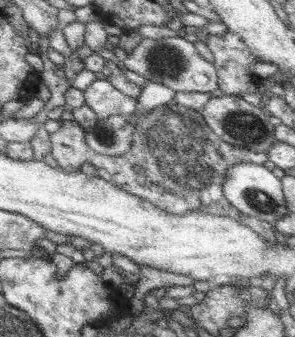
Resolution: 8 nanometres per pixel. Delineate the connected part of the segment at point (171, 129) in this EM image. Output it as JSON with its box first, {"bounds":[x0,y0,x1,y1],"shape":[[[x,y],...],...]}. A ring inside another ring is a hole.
{"bounds":[50,102,277,245],"shape":[[[173,102],[148,110],[139,115],[135,122],[131,148],[122,155],[104,155],[85,144],[83,128],[73,121],[62,121],[61,128],[50,135],[51,154],[57,166],[67,172],[80,169],[83,162],[95,168],[104,168],[111,174],[111,180],[122,191],[134,194],[154,207],[175,216],[189,211],[205,211],[212,215],[227,215],[255,231],[270,245],[277,243],[274,227],[266,220],[244,215],[237,210],[223,194],[223,183],[229,168],[240,162],[263,165],[268,160],[266,152],[255,152],[229,145],[219,139],[205,124],[200,111]],[[133,166],[141,166],[141,174]]]}

